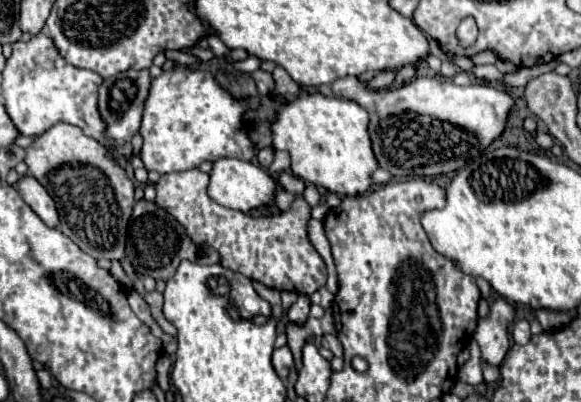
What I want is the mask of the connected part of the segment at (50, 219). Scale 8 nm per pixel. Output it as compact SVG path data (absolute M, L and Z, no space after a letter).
M25 175L17 183L17 187L19 187L19 193L21 193L23 201L43 219L43 223L49 225L49 227L57 227L59 215L57 215L55 203L53 203L51 195L47 193L47 189L31 175Z

